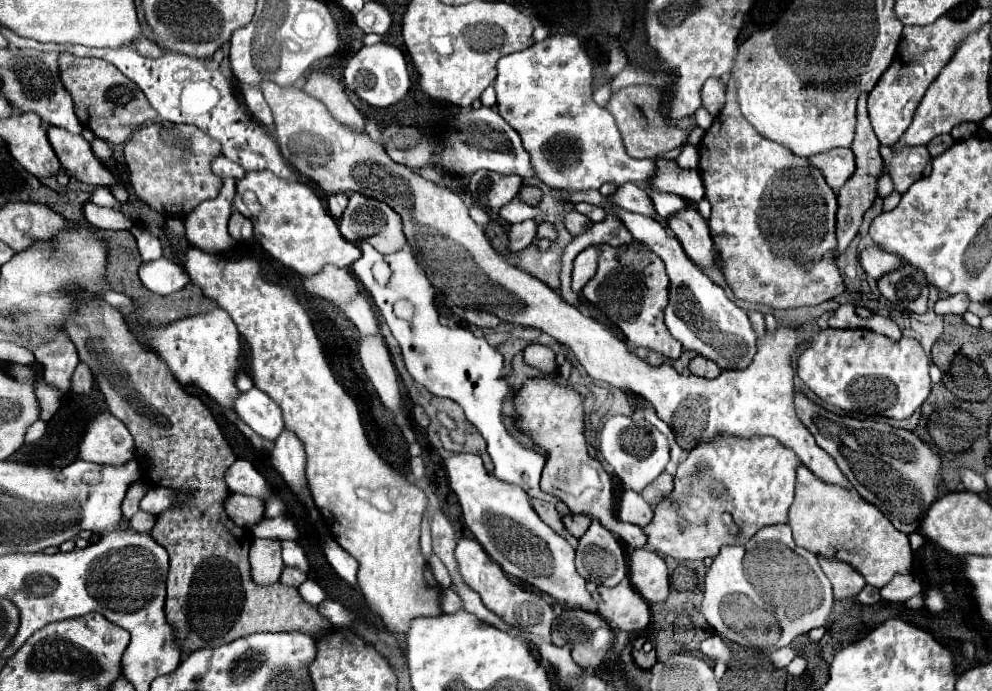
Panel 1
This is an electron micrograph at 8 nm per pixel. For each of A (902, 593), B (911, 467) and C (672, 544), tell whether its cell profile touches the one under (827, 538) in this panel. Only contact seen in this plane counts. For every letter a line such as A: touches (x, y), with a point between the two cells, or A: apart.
A: touches (894, 576)
B: touches (880, 510)
C: touches (793, 494)

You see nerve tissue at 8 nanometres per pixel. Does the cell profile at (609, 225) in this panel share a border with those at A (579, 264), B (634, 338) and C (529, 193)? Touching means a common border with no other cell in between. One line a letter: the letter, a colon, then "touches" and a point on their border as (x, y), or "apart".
A: touches (572, 265)
B: touches (617, 246)
C: apart

